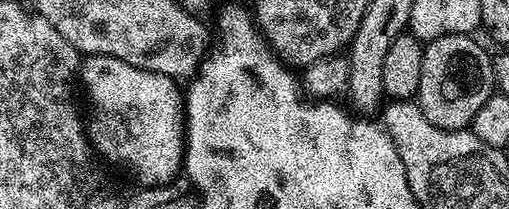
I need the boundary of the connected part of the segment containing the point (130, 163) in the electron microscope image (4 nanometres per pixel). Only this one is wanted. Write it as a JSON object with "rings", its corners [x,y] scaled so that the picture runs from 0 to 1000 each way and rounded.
{"rings":[[[214,263],[163,268],[153,378],[165,392],[189,545],[169,589],[173,675],[206,766],[253,799],[269,866],[291,895],[330,876],[356,833],[365,574],[348,383],[295,330],[271,330],[271,311],[248,311],[248,292]]]}

